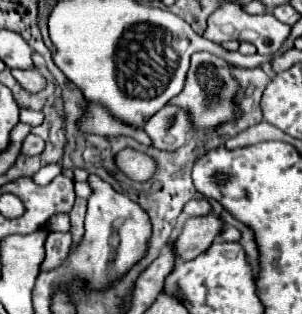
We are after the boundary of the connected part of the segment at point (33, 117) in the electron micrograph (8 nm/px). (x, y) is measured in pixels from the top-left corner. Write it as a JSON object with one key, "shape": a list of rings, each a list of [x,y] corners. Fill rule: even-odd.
{"shape":[[[21,108],[21,122],[29,124],[29,126],[39,126],[43,122],[43,114],[35,112],[31,108]]]}

